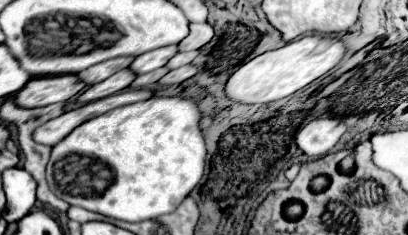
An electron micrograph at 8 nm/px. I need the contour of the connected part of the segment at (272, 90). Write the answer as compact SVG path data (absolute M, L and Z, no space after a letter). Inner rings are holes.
M304 36L300 40L292 40L278 50L264 52L250 62L242 64L226 82L224 92L230 100L240 104L264 104L272 100L280 100L292 96L300 88L308 86L316 78L324 76L332 70L344 56L344 44L332 36Z

